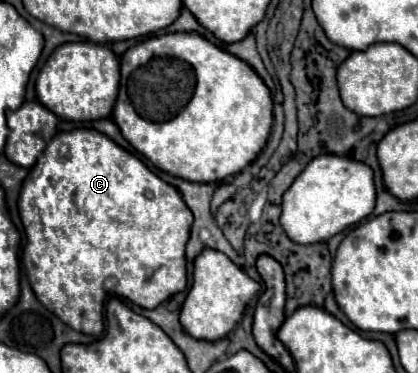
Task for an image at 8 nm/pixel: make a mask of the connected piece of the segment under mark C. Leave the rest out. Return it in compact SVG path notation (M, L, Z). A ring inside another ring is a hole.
M80 127L80 129L72 129L72 131L62 131L62 133L58 133L54 137L46 145L44 153L38 157L36 165L30 169L28 177L24 179L18 207L20 207L20 219L22 219L22 225L26 229L26 239L28 239L28 245L24 247L24 253L22 253L22 263L26 267L30 285L32 285L38 301L48 311L56 313L66 325L70 325L76 331L82 331L82 333L88 333L88 335L100 335L102 333L102 305L104 305L106 297L126 297L132 303L144 307L144 309L154 309L156 305L160 305L162 301L166 301L174 293L184 291L184 287L186 287L186 257L184 257L184 249L186 249L186 241L188 241L190 227L192 227L192 213L190 213L190 209L184 205L184 199L180 197L178 189L168 185L166 181L162 181L136 155L128 153L116 141L112 141L108 135L104 135L104 133L96 131L96 129ZM108 279L116 279L114 287L106 287Z

